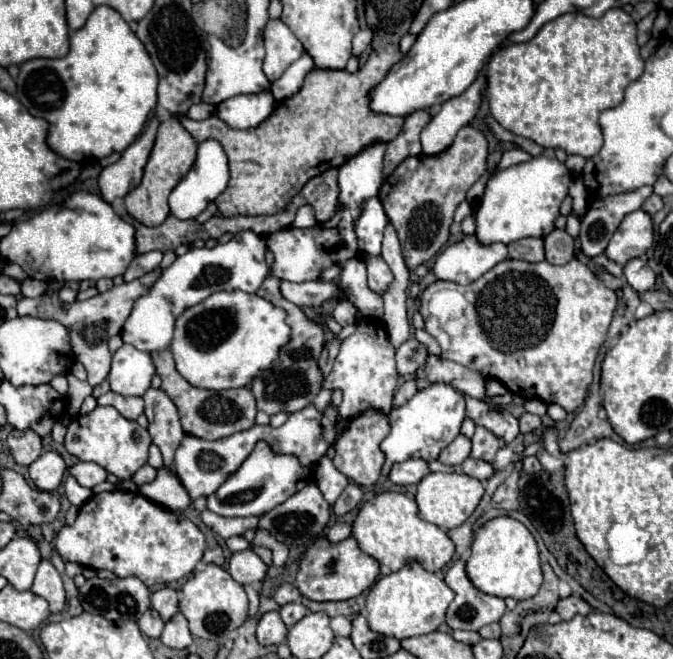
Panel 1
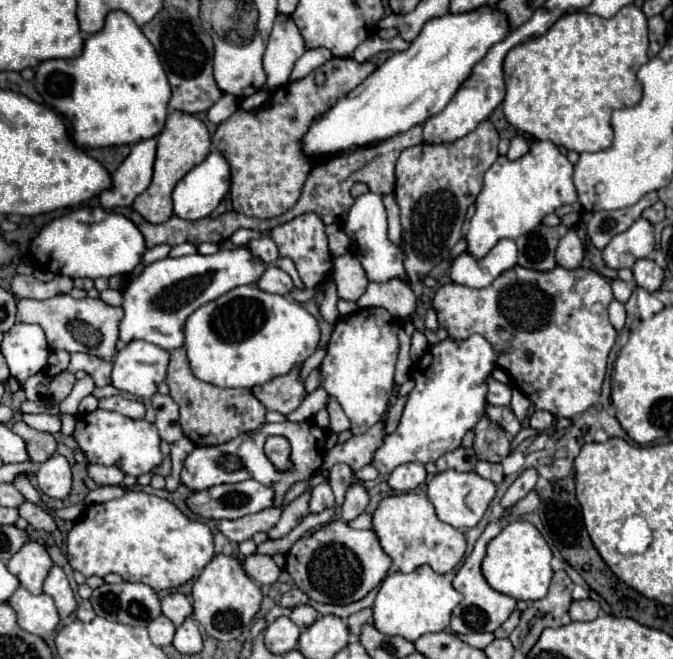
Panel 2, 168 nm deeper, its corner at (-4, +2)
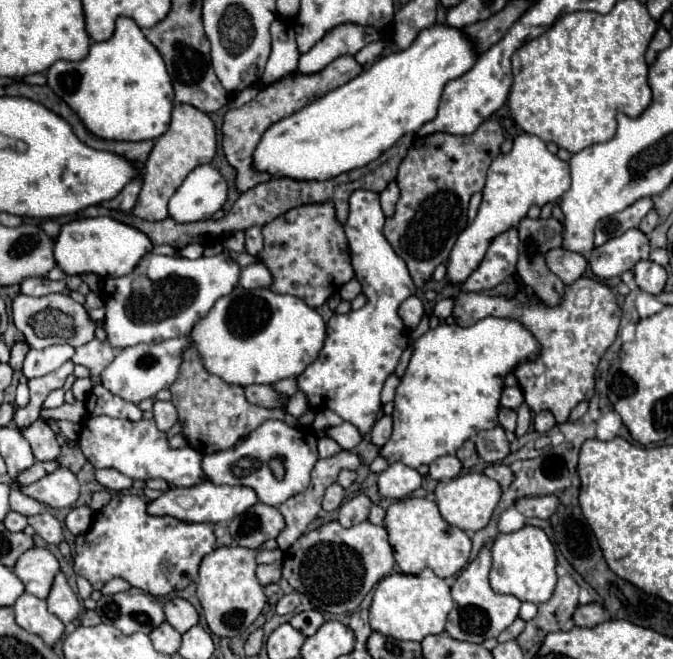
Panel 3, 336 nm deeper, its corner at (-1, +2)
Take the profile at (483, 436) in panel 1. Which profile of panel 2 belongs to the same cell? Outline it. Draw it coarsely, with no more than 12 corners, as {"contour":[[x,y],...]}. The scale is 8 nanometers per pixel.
{"contour":[[489,417],[475,425],[477,459],[499,463],[511,453],[507,433]]}

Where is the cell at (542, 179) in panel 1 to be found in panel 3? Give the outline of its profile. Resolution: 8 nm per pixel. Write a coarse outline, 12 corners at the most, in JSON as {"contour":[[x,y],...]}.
{"contour":[[530,133],[500,153],[448,277],[462,283],[530,205],[558,203],[570,167]]}

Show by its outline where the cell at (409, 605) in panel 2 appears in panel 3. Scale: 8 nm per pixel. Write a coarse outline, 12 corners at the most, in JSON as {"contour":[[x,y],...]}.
{"contour":[[392,573],[370,605],[370,627],[422,641],[444,631],[454,579]]}

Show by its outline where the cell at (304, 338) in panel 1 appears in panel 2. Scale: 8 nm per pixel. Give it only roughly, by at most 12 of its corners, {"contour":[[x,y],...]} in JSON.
{"contour":[[295,367],[253,387],[253,395],[279,413],[295,411],[305,387]]}

